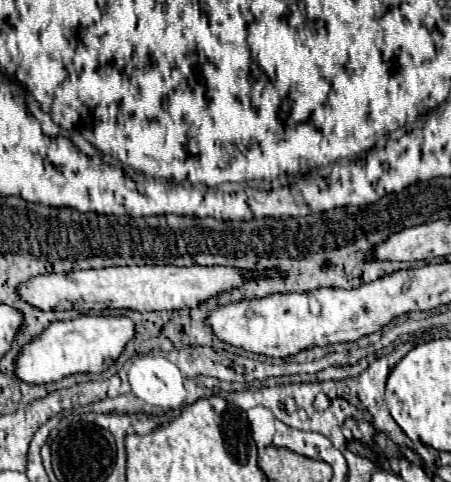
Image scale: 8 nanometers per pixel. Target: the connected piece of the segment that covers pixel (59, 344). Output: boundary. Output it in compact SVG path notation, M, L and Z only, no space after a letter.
M80 315L72 321L54 321L44 333L30 341L16 359L16 375L26 383L50 383L72 373L102 373L114 365L126 343L134 337L136 325L128 317Z

